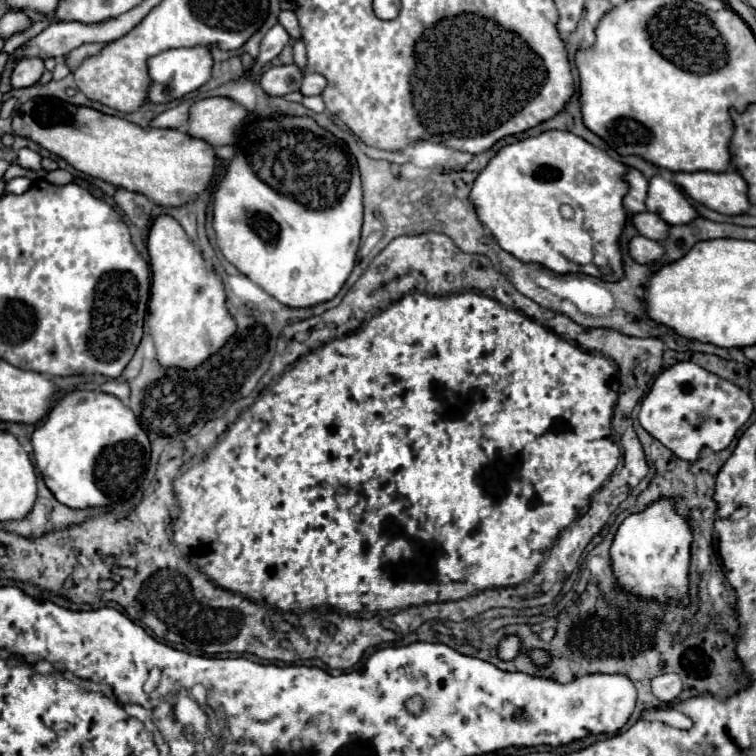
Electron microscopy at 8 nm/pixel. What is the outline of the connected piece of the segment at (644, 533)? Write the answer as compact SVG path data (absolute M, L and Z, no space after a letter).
M659 498L643 512L627 516L611 544L611 566L617 588L641 600L689 604L689 564L691 564L693 532L685 516L675 508L673 498Z

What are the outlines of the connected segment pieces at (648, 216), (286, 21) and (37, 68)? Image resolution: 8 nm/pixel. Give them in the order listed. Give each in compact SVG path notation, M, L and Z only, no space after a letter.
M639 212L639 214L633 214L631 216L631 222L633 226L637 228L637 232L645 238L651 238L651 240L657 240L661 242L661 238L665 238L665 230L669 230L669 224L663 222L657 214L653 212Z
M281 10L279 12L279 24L289 32L291 38L299 38L301 34L301 28L299 28L299 22L297 22L297 16L293 10Z
M19 58L13 74L11 74L11 86L13 88L27 88L39 82L41 74L45 72L41 58Z

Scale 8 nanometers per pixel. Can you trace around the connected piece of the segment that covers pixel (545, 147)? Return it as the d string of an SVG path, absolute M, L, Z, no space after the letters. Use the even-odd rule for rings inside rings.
M545 130L539 136L497 150L475 178L469 200L497 244L521 262L537 262L559 274L583 272L603 280L619 280L623 276L623 264L617 238L627 220L623 208L623 196L627 194L627 184L623 182L625 170L627 168L621 162L613 160L601 148L595 148L583 138L563 130ZM563 204L573 208L573 218L567 220L561 216L559 210Z

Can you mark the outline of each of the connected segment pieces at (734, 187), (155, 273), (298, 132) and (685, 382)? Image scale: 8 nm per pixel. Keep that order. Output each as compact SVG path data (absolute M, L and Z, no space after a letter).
M735 170L725 172L677 172L675 184L685 190L695 202L733 216L749 210L747 186Z
M161 214L153 220L147 236L147 250L151 269L149 310L144 320L143 337L135 352L145 348L145 342L155 342L161 366L185 370L199 366L209 354L215 354L237 328L225 308L221 278L207 268L201 250L169 214Z
M249 116L249 120L239 130L237 140L239 140L235 144L237 152L235 152L233 160L229 162L223 180L217 184L217 188L213 192L213 220L211 220L211 224L215 230L215 242L217 242L219 250L241 274L245 274L249 280L253 280L269 296L277 298L285 306L309 308L309 306L331 300L341 290L345 280L349 278L353 264L355 264L355 254L357 254L357 248L361 242L359 236L361 236L363 222L363 194L355 156L349 152L349 148L343 140L335 138L327 128L319 126L311 116L271 116L271 118Z
M677 362L669 368L665 368L655 378L651 390L647 392L647 396L641 402L639 422L653 438L657 438L669 450L673 450L675 456L689 460L689 462L695 462L703 448L711 448L713 452L727 448L731 444L731 440L735 438L737 430L749 420L751 412L753 412L753 402L747 396L747 392L743 392L741 388L731 384L729 380L723 380L717 374L707 372L705 368L701 368L693 362Z

